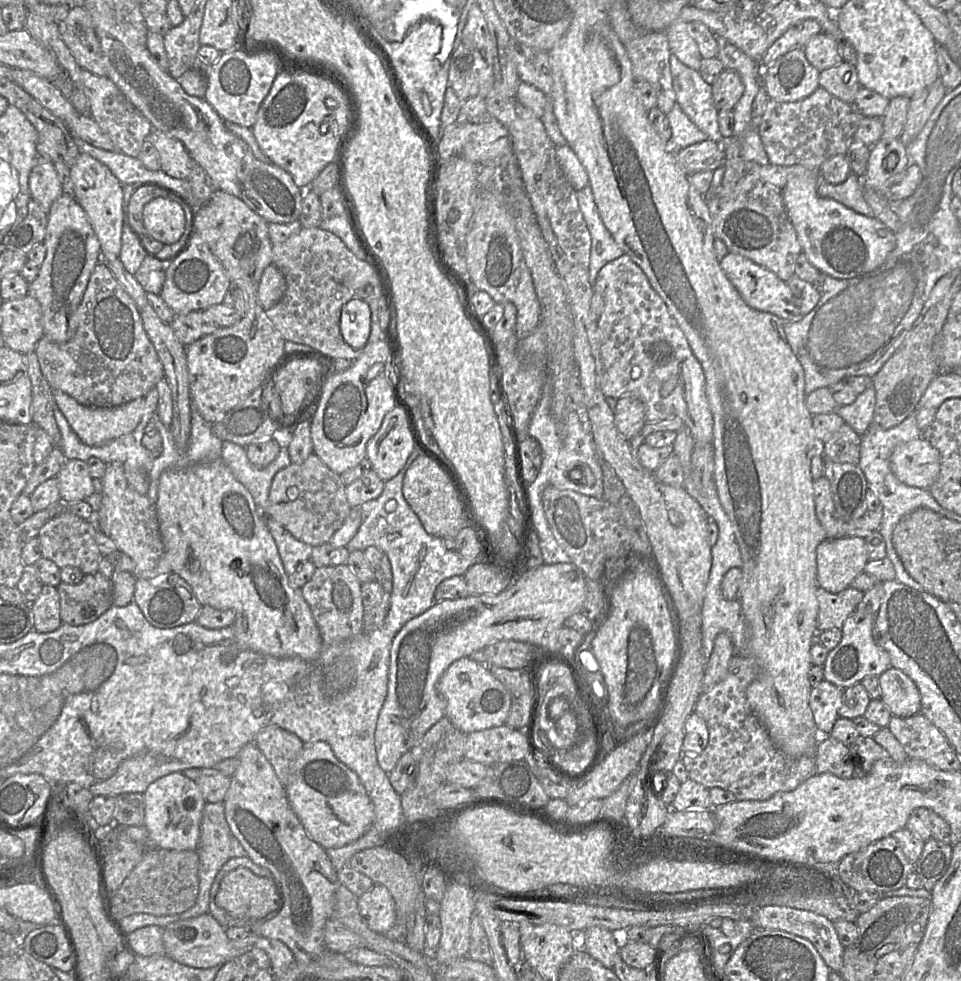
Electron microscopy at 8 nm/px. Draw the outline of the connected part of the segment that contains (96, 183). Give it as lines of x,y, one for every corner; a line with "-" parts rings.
80,153
70,168
72,193
85,211
101,246
101,258
119,257
124,225
123,185
102,162
89,154

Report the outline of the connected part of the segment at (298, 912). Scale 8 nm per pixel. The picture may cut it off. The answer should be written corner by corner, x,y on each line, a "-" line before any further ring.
256,743
246,744
237,758
239,764
230,777
230,787
223,801
226,820
248,857
271,873
279,887
282,905
266,920
239,917
229,921
228,927
249,928
259,936
280,940
291,950
294,961
309,963
327,949
324,927
334,909
339,883
337,870
326,850
307,834
290,806
285,787

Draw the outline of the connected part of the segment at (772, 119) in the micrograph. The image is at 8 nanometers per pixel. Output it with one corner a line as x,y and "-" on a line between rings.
819,87
808,97
795,102
769,98
759,125
759,135
771,164
801,165
809,170
818,170
826,160
846,153
864,118
853,102
844,102

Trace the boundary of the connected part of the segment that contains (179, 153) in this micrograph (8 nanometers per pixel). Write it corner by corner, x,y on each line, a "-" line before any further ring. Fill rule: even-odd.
155,129
147,139
151,140
159,153
162,171
176,179
188,178
192,158
181,141

